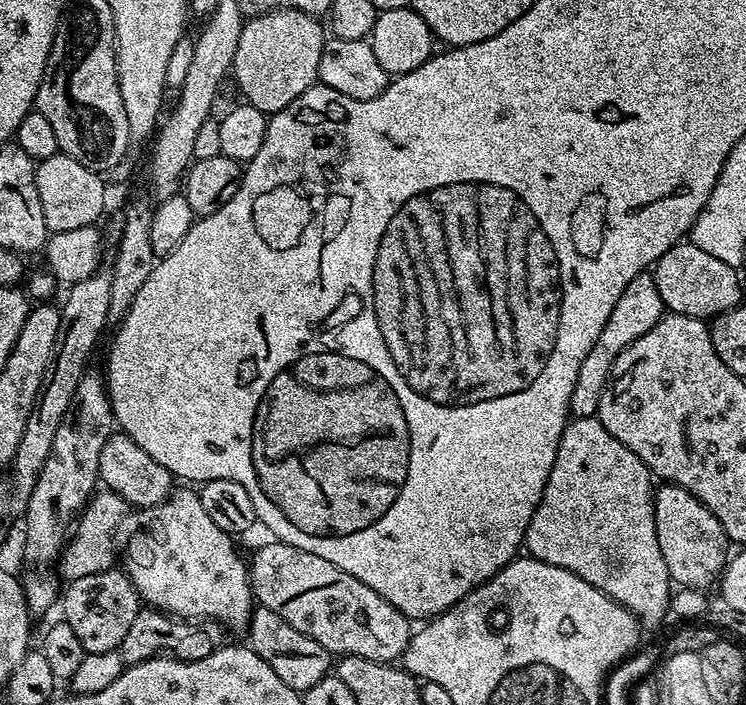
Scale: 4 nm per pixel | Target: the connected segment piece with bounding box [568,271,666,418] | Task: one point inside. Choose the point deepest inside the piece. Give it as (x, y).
(640, 307)

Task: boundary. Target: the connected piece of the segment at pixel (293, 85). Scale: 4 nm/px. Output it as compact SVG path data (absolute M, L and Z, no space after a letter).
M275 8L273 12L263 12L261 16L245 19L242 34L238 37L238 50L234 54L231 79L236 79L236 84L244 95L241 97L247 103L253 104L266 114L278 113L286 106L290 106L290 102L294 102L298 94L302 94L317 83L318 62L322 58L325 39L325 25L317 17L293 8Z

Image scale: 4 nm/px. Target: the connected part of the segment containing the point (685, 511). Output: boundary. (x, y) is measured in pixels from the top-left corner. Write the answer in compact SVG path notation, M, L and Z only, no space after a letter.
M661 483L654 495L658 546L662 550L662 558L666 558L666 570L673 581L680 588L708 590L711 584L713 587L719 581L730 556L730 541L718 518L714 518L714 514L710 514L710 510L706 510L706 506L694 498L694 494L676 484Z

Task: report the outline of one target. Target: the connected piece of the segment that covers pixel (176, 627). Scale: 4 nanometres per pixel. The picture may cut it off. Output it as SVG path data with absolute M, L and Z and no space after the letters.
M144 606L134 618L126 638L122 638L118 651L125 665L137 664L161 654L171 654L175 659L186 662L198 662L198 658L206 658L206 654L225 643L224 635L225 629L215 622L201 626L199 623L173 618L166 612L158 612L155 608Z

